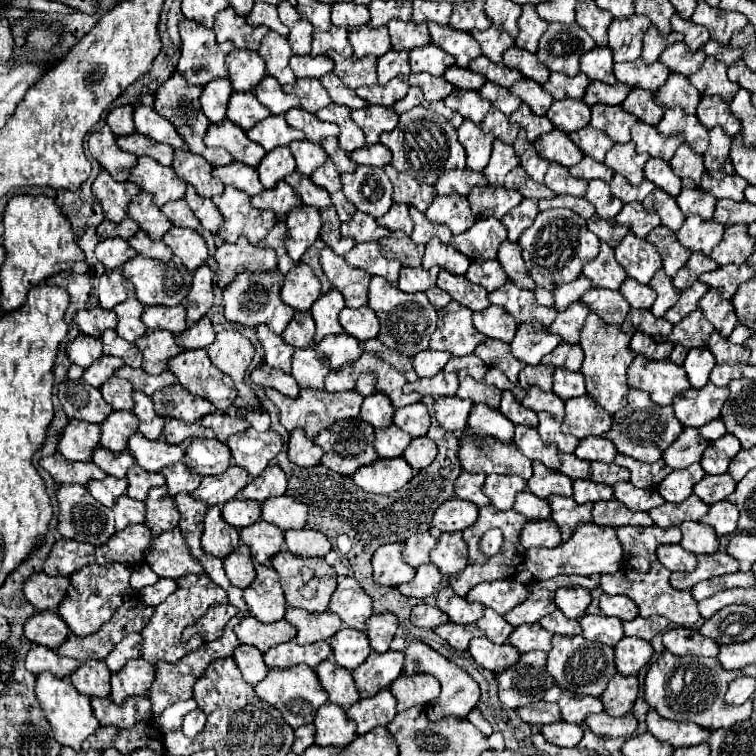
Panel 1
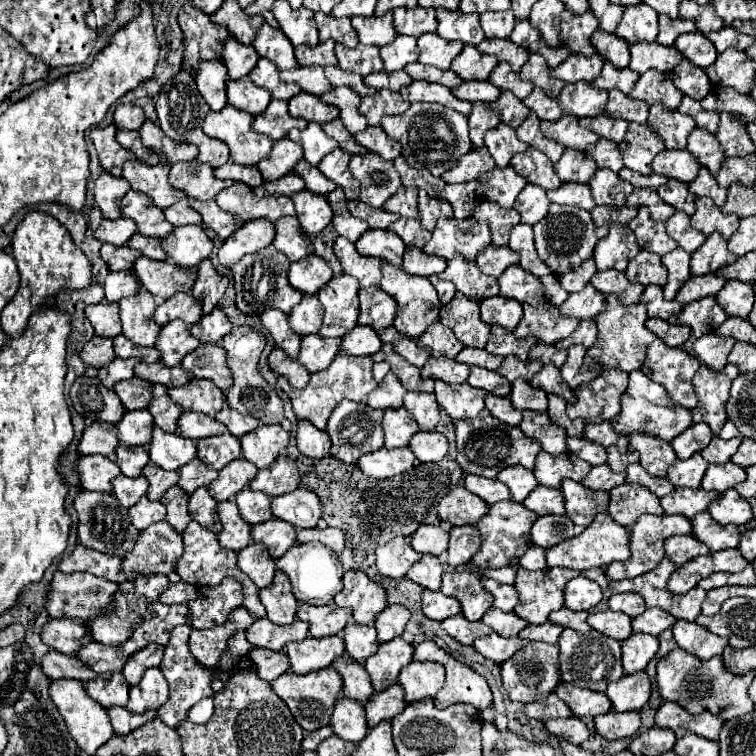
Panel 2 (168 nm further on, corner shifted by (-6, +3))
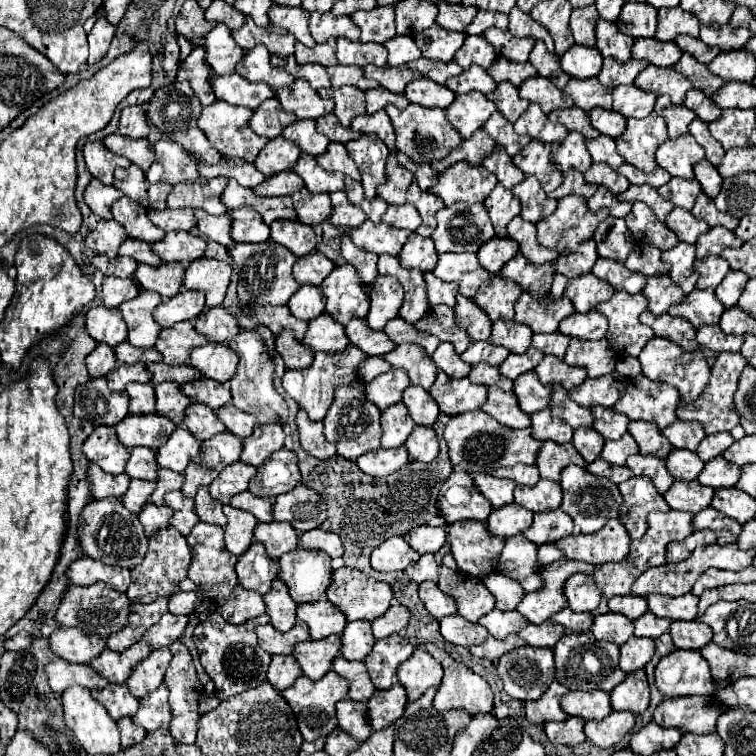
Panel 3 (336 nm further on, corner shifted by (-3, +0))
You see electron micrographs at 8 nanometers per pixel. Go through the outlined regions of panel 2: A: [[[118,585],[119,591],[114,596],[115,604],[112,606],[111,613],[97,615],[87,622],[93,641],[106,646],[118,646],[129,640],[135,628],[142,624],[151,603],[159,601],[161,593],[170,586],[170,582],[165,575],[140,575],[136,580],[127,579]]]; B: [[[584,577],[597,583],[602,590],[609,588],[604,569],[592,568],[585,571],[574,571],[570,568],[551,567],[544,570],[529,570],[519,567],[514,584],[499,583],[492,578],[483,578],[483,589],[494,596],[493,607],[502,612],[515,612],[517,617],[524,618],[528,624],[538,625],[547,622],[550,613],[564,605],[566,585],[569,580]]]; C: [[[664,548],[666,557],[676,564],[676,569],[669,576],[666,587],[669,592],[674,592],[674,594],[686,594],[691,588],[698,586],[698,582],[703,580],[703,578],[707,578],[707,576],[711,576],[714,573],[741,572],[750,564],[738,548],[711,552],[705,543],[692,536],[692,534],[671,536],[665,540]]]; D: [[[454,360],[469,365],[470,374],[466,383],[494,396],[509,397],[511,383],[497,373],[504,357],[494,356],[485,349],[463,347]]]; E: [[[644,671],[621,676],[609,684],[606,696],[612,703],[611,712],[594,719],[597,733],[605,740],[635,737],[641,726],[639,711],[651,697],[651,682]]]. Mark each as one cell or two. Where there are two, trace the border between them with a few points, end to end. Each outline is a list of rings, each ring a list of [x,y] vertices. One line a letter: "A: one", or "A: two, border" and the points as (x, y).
A: one
B: two, border (511, 585), (518, 595), (518, 601), (513, 611)
C: two, border (710, 551), (705, 554), (695, 555), (676, 567)
D: two, border (470, 367), (479, 365), (496, 371)
E: two, border (612, 709), (617, 711), (638, 711)

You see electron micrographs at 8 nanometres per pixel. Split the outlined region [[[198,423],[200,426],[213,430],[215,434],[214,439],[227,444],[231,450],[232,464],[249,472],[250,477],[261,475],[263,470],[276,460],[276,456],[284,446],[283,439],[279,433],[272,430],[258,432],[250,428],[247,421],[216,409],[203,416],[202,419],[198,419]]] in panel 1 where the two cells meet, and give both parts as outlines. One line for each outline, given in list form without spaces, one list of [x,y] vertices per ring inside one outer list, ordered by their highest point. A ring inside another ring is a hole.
[[[216,409],[203,416],[202,419],[198,419],[198,423],[200,426],[213,430],[215,434],[214,439],[222,441],[222,443],[225,444],[227,444],[227,440],[231,438],[232,435],[237,435],[250,429],[247,421],[235,416],[230,416],[226,412]]]
[[[250,428],[232,435],[227,440],[227,446],[231,450],[232,464],[249,472],[250,477],[258,477],[276,460],[284,444],[275,431],[258,432]]]

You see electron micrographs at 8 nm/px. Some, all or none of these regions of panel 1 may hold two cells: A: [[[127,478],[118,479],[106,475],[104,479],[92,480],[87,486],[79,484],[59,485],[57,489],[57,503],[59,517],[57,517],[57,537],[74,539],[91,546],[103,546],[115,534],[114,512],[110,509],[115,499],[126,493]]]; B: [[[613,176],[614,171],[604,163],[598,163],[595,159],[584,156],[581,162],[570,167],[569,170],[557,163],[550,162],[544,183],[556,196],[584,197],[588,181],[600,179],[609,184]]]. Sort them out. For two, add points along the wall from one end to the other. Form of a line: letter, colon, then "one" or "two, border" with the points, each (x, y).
A: two, border (87, 486), (86, 489), (93, 497), (109, 507)
B: two, border (569, 170), (573, 176), (587, 181)

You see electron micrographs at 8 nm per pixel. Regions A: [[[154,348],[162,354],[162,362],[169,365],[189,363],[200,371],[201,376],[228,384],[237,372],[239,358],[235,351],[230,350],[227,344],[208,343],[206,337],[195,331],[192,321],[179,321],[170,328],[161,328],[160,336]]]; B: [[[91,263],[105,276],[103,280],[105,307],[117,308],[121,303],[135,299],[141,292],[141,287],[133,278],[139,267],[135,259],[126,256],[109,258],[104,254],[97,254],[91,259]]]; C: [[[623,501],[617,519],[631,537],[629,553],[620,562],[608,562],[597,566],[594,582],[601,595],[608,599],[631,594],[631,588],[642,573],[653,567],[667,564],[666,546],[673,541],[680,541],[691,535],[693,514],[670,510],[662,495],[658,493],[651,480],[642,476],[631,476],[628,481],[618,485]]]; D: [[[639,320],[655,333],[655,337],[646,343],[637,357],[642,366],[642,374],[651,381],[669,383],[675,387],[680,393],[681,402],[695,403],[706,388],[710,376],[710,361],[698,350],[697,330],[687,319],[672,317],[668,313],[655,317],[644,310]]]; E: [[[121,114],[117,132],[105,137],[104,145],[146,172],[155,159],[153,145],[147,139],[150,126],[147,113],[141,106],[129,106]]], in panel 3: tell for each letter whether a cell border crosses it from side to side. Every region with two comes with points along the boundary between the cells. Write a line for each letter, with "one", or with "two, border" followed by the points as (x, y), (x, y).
A: two, border (208, 343), (197, 346), (189, 354), (188, 362)
B: two, border (105, 276), (119, 276), (132, 277)
C: two, border (670, 510), (652, 511), (646, 517), (646, 527), (641, 536), (631, 540)
D: two, border (655, 336), (662, 336), (667, 340), (671, 340), (684, 350), (697, 350)
E: two, border (116, 132), (132, 138), (146, 138)

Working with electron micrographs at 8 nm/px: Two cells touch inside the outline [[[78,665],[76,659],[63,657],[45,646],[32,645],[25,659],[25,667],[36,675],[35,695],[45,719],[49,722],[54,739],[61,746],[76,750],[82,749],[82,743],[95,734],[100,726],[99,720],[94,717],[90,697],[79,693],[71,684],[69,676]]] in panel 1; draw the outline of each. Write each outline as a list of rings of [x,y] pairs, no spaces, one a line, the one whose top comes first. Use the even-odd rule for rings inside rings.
[[[32,645],[25,659],[25,667],[30,673],[39,675],[43,671],[48,671],[59,678],[69,677],[78,665],[76,659],[63,657],[45,646]]]
[[[48,671],[36,675],[34,690],[43,715],[49,722],[54,739],[61,746],[71,747],[76,750],[82,749],[82,743],[95,734],[100,726],[99,720],[94,717],[90,697],[79,693],[71,684],[69,677],[55,677]]]

